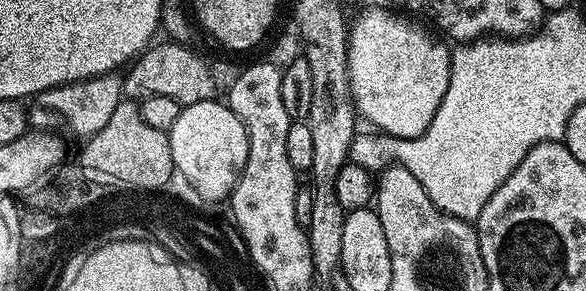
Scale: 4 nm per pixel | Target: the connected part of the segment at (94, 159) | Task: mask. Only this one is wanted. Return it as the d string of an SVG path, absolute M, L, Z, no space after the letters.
M123 98L116 106L116 110L112 110L108 122L104 122L104 126L100 126L100 130L96 130L96 134L83 144L86 145L82 148L80 163L87 171L96 170L95 173L99 175L114 175L127 180L127 183L143 186L162 185L164 180L175 179L176 169L169 135L148 126L133 99Z

